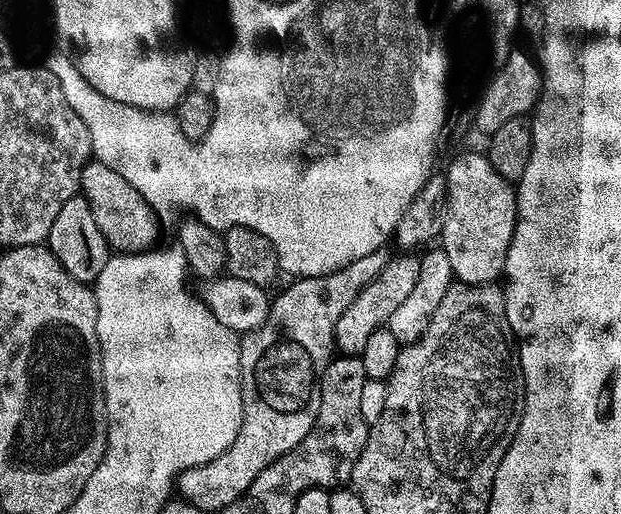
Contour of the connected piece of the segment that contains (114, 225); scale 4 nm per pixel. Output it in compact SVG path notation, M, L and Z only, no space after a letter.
M96 160L86 162L79 175L79 194L88 204L99 232L114 251L148 250L156 243L153 241L157 238L158 215L145 203L143 196L139 196L139 192L135 192L119 172L115 172L115 168L107 168L107 164Z

